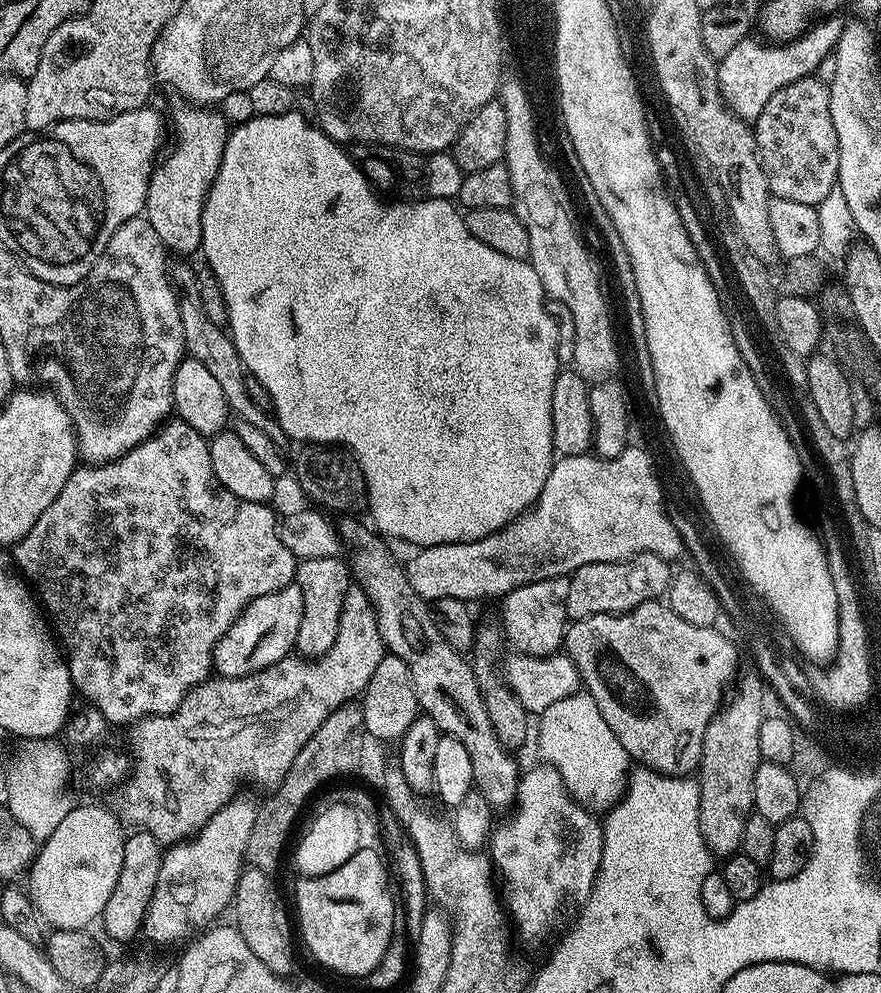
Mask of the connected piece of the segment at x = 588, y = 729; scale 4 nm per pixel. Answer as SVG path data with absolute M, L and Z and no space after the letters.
M584 690L575 692L539 713L538 720L540 729L537 732L535 729L534 744L536 740L540 747L539 759L562 774L568 793L585 808L613 808L628 786L630 757L614 730L606 726L606 718L602 718L602 710L598 710L594 698Z

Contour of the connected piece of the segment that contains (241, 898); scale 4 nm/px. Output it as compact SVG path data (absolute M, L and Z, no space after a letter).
M251 866L245 867L243 871L241 871L238 882L236 883L236 899L234 901L234 912L236 908L236 920L234 919L234 926L242 934L242 938L246 938L246 946L250 946L250 950L254 950L254 955L256 955L261 962L266 962L266 966L268 966L270 970L276 972L277 976L287 977L289 975L288 971L292 968L292 932L288 929L288 916L290 920L290 912L289 909L288 912L284 909L284 900L280 897L280 892L276 889L276 884L272 881L272 879L273 877L269 875L269 873Z

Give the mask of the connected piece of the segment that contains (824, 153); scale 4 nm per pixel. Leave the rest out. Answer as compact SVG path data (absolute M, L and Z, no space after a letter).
M815 75L803 76L790 82L790 86L782 86L782 90L762 106L762 114L758 114L754 122L758 154L769 193L775 198L790 198L790 202L806 202L813 206L820 204L830 190L837 188L840 179L838 134L834 130L834 118L830 118L828 84L816 79Z

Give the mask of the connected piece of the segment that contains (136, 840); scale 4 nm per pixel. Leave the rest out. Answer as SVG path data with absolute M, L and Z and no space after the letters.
M136 830L125 839L122 850L122 874L118 874L118 884L106 901L104 913L99 923L104 924L104 932L112 940L132 940L141 935L146 910L150 898L154 898L154 886L158 886L158 870L164 861L162 846L146 830Z

